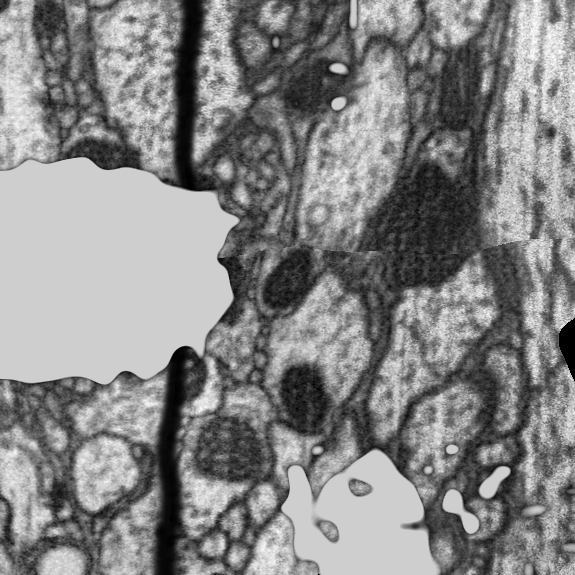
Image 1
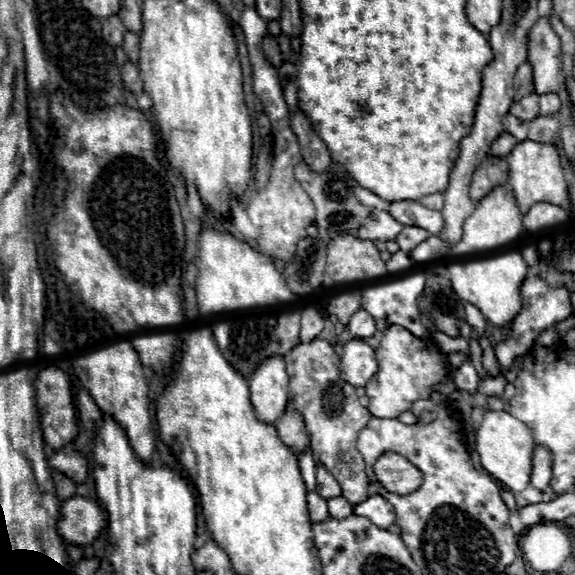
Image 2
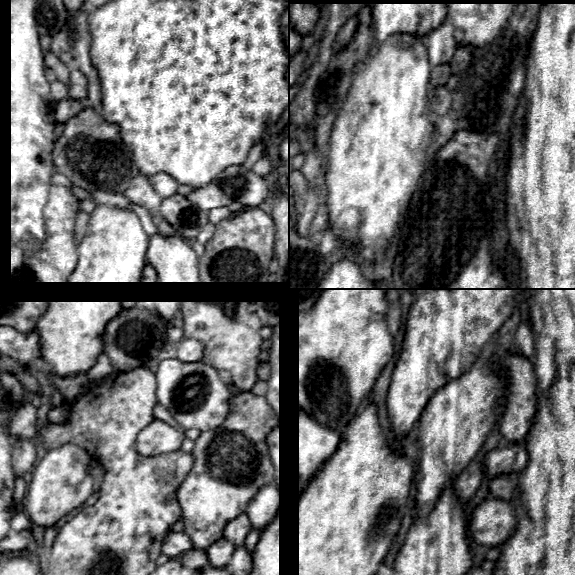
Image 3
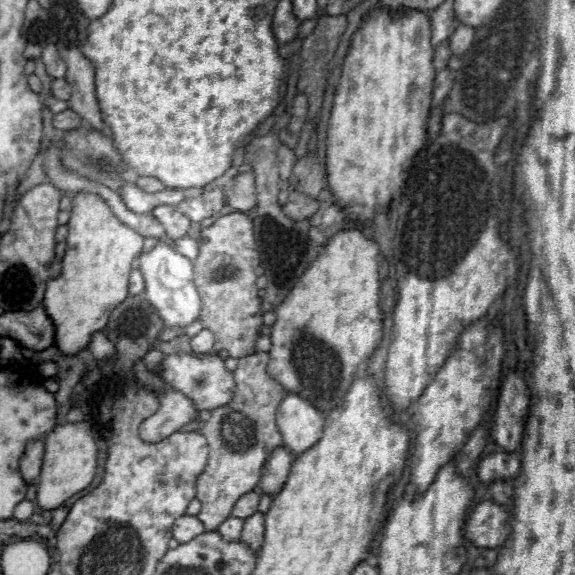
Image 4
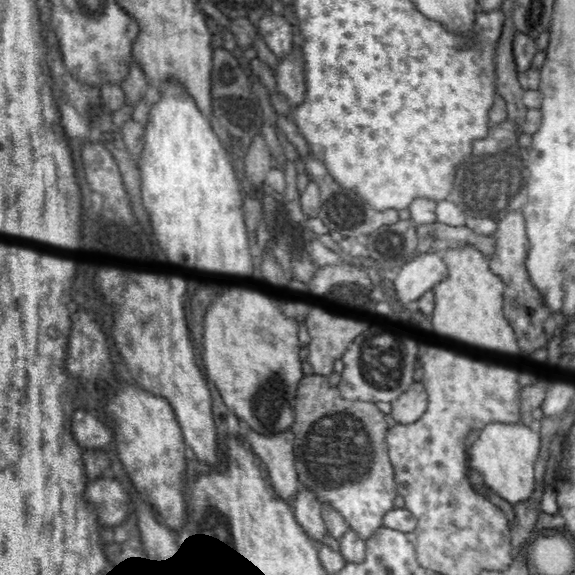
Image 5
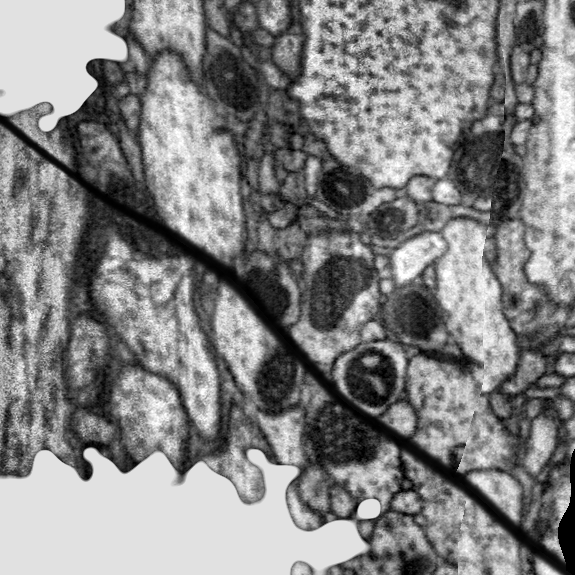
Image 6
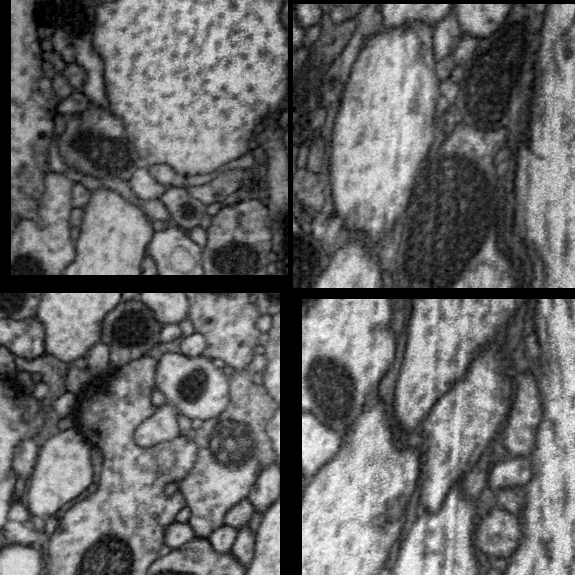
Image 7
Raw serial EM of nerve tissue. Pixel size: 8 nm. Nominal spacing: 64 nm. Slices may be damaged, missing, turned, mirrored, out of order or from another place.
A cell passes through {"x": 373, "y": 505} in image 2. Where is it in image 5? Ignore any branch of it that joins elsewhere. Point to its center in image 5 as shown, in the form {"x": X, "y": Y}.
{"x": 400, "y": 520}

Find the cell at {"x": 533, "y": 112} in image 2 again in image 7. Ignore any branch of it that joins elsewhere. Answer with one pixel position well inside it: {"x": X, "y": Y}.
{"x": 77, "y": 76}

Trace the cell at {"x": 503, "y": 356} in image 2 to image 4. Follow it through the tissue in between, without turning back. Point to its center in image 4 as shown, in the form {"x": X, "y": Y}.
{"x": 35, "y": 330}

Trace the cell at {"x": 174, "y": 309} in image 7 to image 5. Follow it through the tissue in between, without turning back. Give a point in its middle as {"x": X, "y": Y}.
{"x": 419, "y": 275}

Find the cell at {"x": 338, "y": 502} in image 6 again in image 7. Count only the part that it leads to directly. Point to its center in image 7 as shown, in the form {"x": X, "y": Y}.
{"x": 239, "y": 516}

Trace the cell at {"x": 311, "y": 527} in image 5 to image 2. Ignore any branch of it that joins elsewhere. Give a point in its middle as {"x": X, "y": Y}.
{"x": 290, "y": 428}

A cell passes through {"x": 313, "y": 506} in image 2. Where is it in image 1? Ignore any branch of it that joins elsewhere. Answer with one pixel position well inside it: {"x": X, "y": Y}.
{"x": 237, "y": 556}

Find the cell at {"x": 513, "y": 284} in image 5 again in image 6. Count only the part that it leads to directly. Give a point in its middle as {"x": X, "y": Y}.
{"x": 525, "y": 307}

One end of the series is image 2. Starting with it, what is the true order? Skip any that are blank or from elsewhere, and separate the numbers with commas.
2, 4, 7, 3, 1, 6, 5

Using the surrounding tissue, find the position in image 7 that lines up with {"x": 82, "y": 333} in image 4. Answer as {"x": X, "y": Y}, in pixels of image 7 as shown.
{"x": 74, "y": 338}

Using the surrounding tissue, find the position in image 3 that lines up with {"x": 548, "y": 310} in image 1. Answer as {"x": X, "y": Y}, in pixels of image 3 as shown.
{"x": 556, "y": 313}

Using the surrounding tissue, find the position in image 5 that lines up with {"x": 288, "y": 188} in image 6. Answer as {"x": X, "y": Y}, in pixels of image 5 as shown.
{"x": 290, "y": 209}

